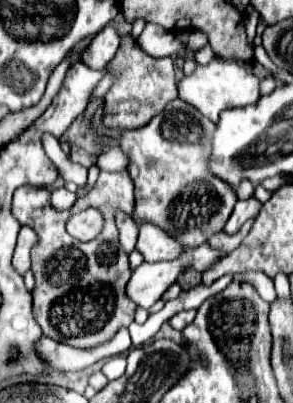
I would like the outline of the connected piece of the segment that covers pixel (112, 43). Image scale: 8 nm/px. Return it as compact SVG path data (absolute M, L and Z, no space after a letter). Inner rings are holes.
M105 26L91 42L93 46L89 44L87 50L83 52L81 60L93 68L93 70L105 70L105 66L111 62L111 58L115 56L117 48L119 48L119 40L121 36L115 32L115 28L111 26Z

